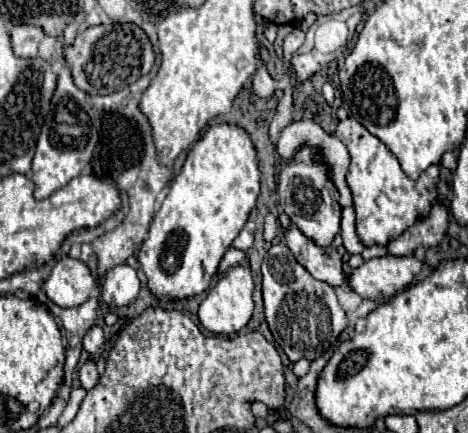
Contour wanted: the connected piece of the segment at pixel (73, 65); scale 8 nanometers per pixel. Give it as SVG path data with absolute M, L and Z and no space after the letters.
M132 23L90 27L78 33L72 45L64 47L64 57L76 87L80 87L88 95L106 95L106 93L120 91L130 83L138 81L142 75L150 73L154 65L152 45L146 33Z

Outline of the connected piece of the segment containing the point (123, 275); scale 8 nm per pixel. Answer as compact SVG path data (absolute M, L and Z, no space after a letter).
M122 263L112 267L106 273L104 285L102 285L102 299L108 303L108 307L122 307L132 303L138 297L140 281L136 275L136 269Z

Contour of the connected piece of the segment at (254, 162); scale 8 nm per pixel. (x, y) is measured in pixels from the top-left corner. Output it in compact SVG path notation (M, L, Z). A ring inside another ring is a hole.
M230 123L210 125L190 149L180 173L174 177L174 181L170 181L168 195L160 203L150 223L148 237L140 247L138 261L146 273L150 291L156 293L160 299L174 299L174 297L186 299L206 291L222 255L232 245L236 235L242 231L252 207L256 205L258 193L260 193L260 171L256 147L250 135L238 125Z

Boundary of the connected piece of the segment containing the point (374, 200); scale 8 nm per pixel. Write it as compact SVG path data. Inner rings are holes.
M348 117L336 125L334 137L338 137L348 153L350 153L350 165L346 173L346 183L352 191L354 199L354 211L356 211L356 233L364 247L370 245L388 245L390 241L398 239L412 223L428 215L432 205L438 201L438 165L430 165L418 181L410 179L396 155L380 141L376 139L364 125L360 125L354 117Z

